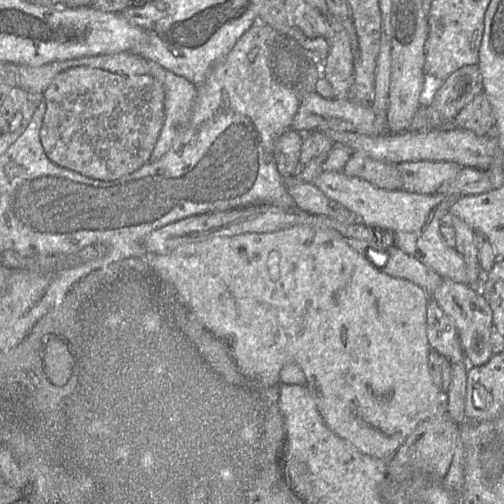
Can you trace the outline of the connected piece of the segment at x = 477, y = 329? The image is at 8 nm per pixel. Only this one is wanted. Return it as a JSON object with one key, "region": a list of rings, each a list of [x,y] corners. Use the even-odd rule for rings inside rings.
{"region":[[[442,278],[440,285],[433,293],[433,298],[445,314],[453,320],[469,366],[478,367],[486,364],[494,355],[490,343],[493,326],[492,312],[478,288]]]}

